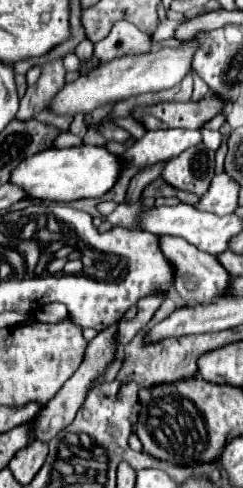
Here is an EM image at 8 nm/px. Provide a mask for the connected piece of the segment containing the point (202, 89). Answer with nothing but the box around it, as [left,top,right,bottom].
[190,68,209,101]

